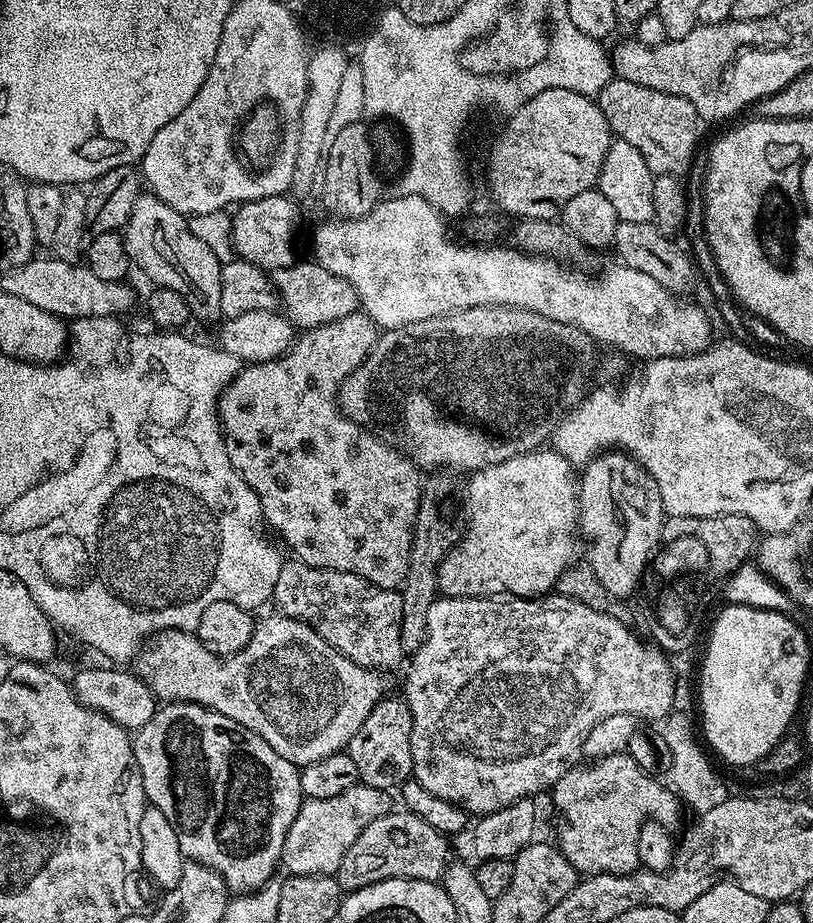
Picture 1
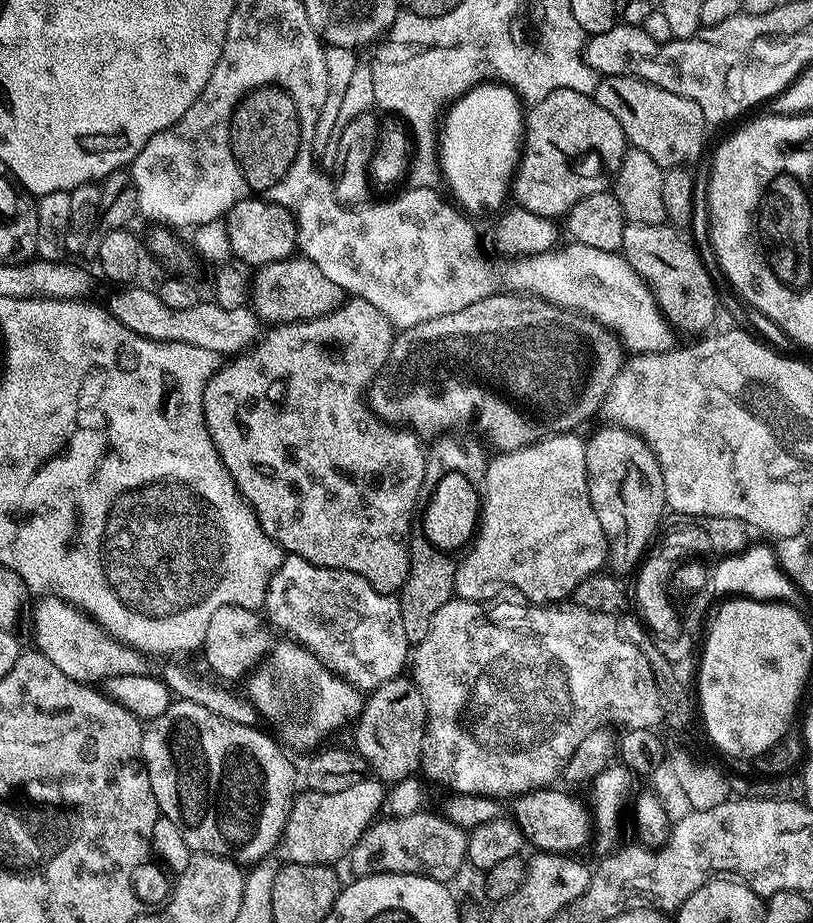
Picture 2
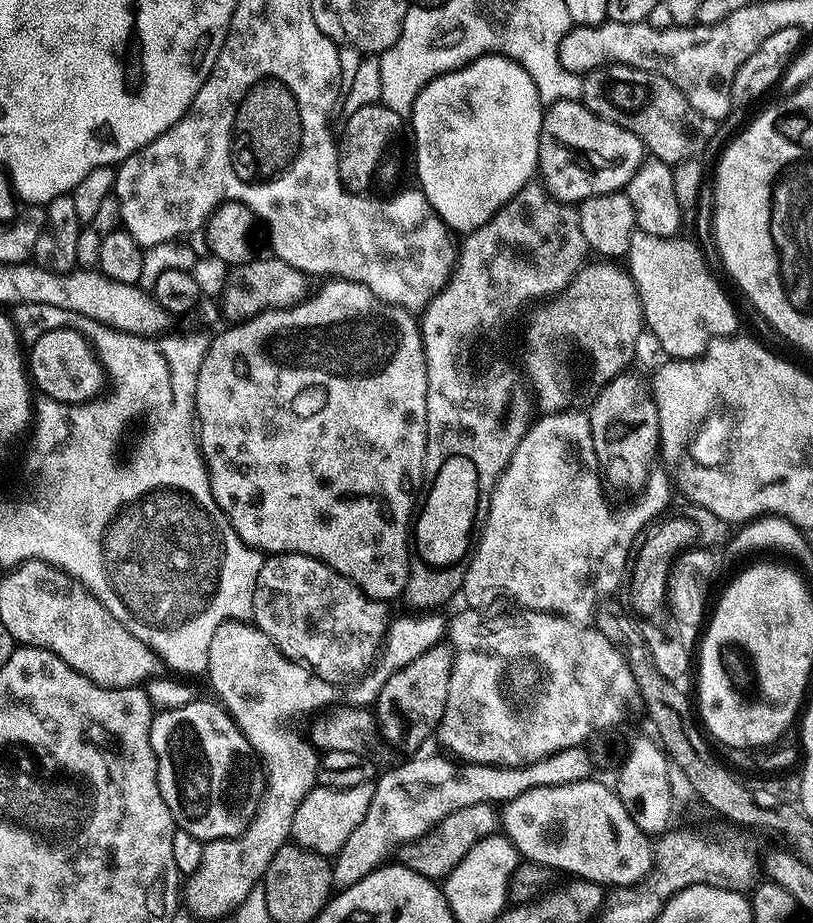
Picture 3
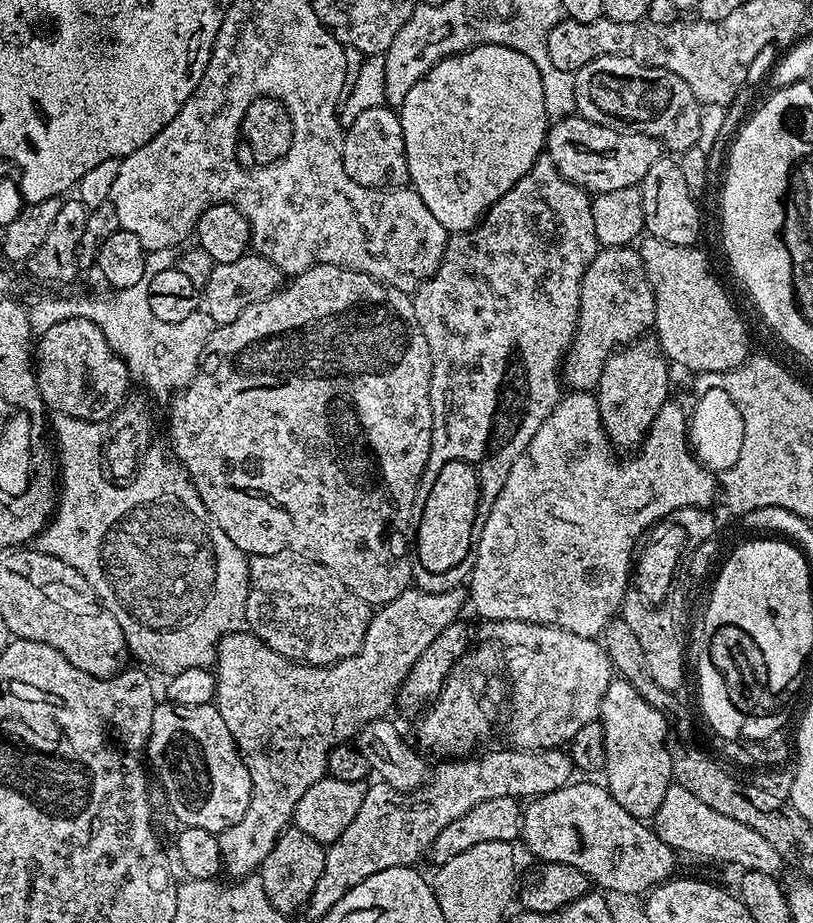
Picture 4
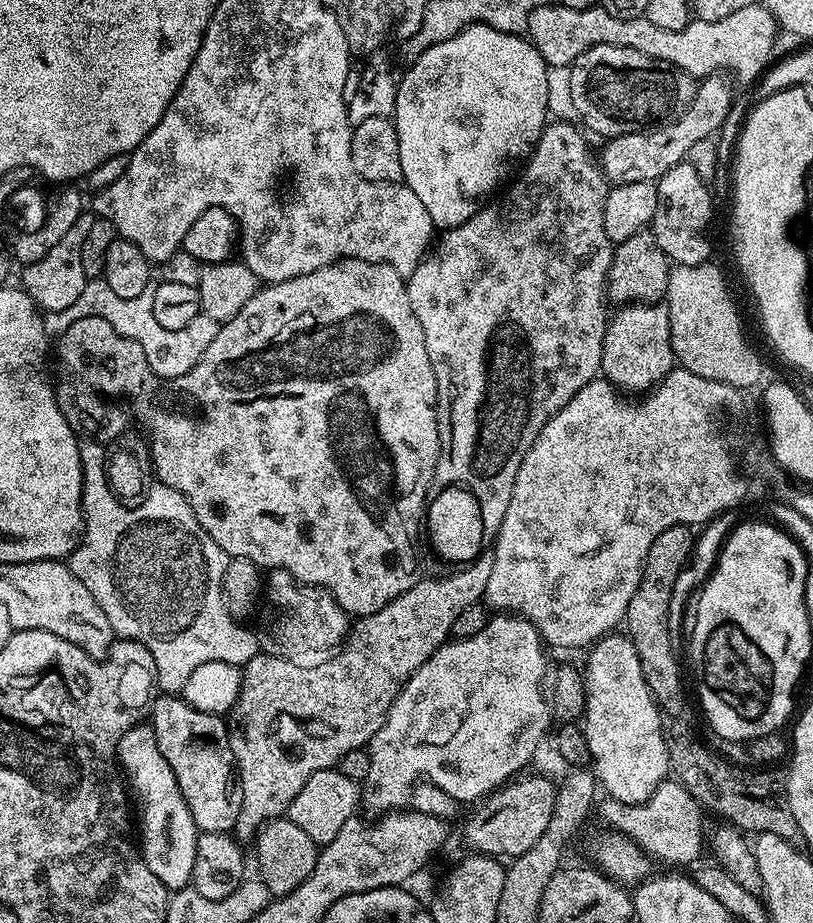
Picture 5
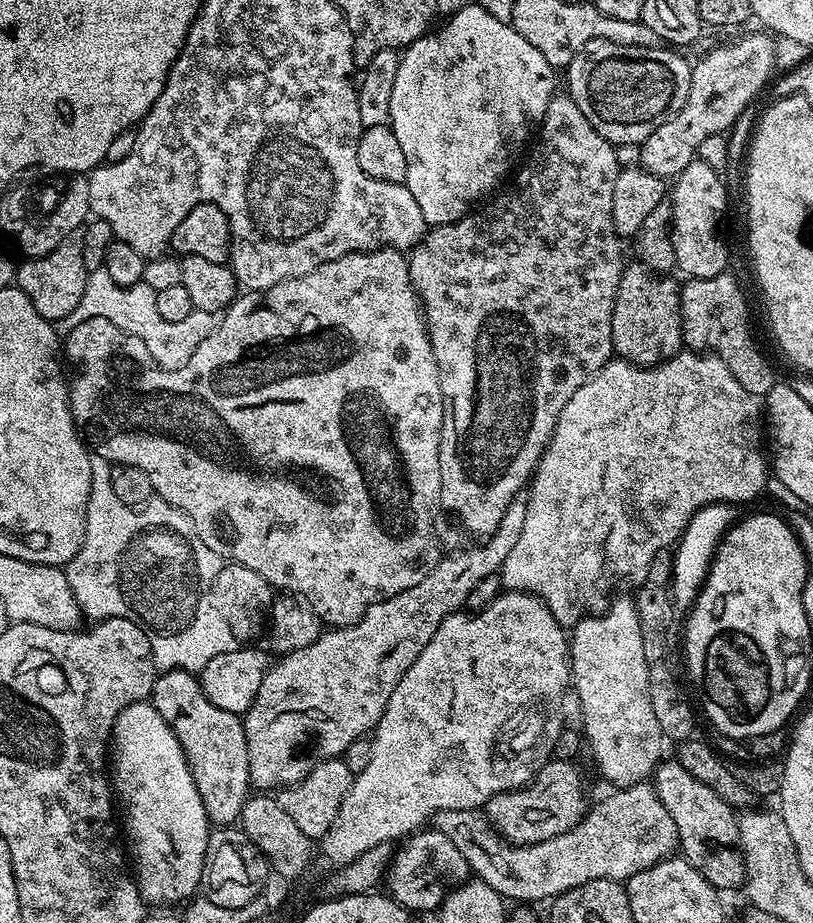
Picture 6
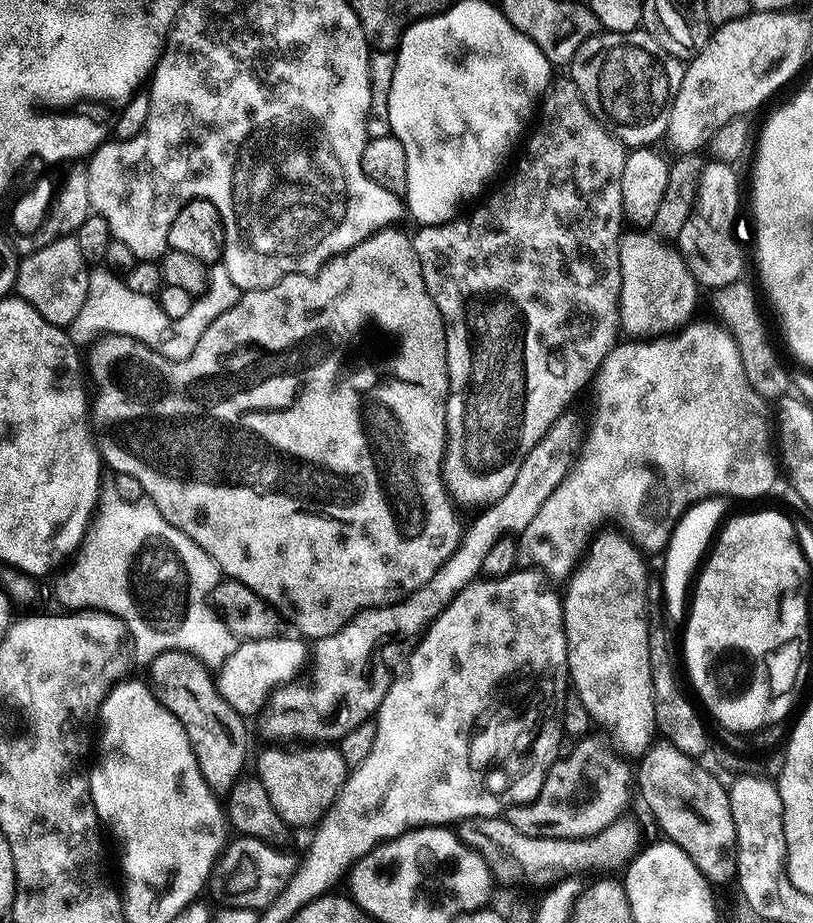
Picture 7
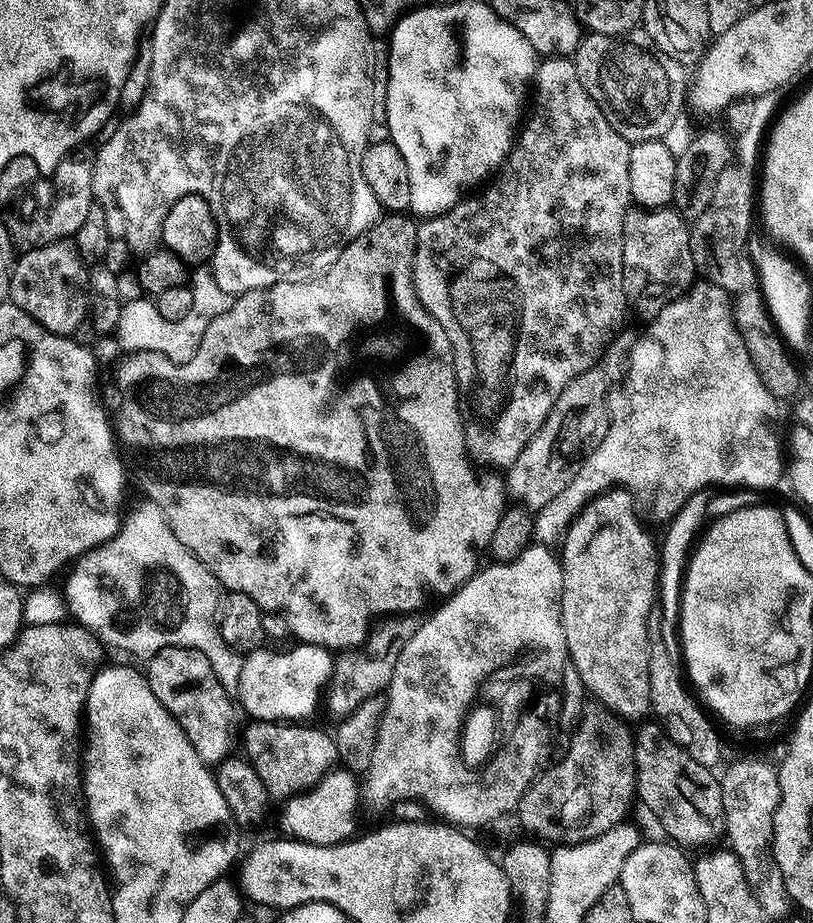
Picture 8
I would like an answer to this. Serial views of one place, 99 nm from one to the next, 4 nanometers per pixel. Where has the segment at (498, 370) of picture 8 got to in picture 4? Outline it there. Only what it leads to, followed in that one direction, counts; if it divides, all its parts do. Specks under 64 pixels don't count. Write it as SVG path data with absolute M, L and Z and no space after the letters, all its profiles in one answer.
M547 154L540 155L534 162L532 169L523 176L494 206L488 208L488 212L475 228L468 232L457 232L449 235L448 245L444 247L442 262L438 270L428 280L424 281L415 292L411 293L412 305L414 306L414 318L418 318L418 326L422 326L422 334L426 334L426 346L430 346L430 358L432 359L432 373L430 374L430 410L432 411L432 449L430 458L426 462L426 470L420 479L418 494L414 498L414 506L421 510L426 506L426 500L434 482L438 479L438 472L448 462L461 460L468 463L476 470L476 476L480 485L479 515L486 517L494 506L502 486L506 486L506 478L510 474L510 466L518 462L518 458L530 446L530 438L538 434L538 426L550 418L550 414L558 406L562 395L562 365L564 357L568 355L568 347L572 345L572 339L576 333L576 323L580 317L580 287L582 286L582 274L594 262L601 246L596 241L594 234L594 214L592 213L592 201L589 193L571 184L554 166L552 159Z

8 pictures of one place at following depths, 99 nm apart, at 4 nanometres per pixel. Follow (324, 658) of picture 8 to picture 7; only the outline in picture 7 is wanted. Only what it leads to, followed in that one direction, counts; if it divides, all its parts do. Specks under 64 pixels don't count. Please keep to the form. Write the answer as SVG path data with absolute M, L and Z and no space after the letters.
M277 634L261 640L237 643L234 654L226 657L220 665L214 676L216 689L222 694L222 698L226 698L226 702L230 702L230 706L239 716L259 717L268 697L283 684L293 683L299 677L296 675L305 671L306 661L310 656L309 645L303 639L292 636Z

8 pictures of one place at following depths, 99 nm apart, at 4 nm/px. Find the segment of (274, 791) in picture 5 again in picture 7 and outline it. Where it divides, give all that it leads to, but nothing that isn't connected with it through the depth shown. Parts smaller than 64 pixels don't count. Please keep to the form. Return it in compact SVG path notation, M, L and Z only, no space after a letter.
M572 410L565 412L556 419L554 426L550 426L550 430L546 430L538 446L534 446L534 450L526 454L522 467L518 469L518 474L514 477L514 483L510 485L510 490L506 490L506 494L502 494L498 502L483 509L477 515L480 517L469 528L467 525L463 529L460 545L454 550L454 554L450 554L450 558L446 558L446 562L436 571L434 578L430 578L430 582L426 582L397 604L387 604L381 608L367 608L365 612L358 613L342 630L315 641L310 652L310 667L306 672L308 681L305 684L300 684L301 682L283 684L281 688L277 688L268 697L264 711L258 717L258 723L268 742L288 742L284 740L339 742L346 734L350 734L350 730L354 730L354 726L362 726L362 722L375 717L380 709L382 698L386 698L390 690L394 673L411 656L416 649L417 642L438 618L438 614L442 614L442 610L446 610L446 606L454 602L459 592L481 575L482 562L485 561L486 554L493 549L496 542L511 537L513 534L522 533L526 530L526 526L530 526L538 510L542 510L542 502L546 502L546 498L550 498L550 494L558 490L562 478L566 478L566 474L572 469L572 463L576 460L582 442L582 420L580 424L579 418L574 413L575 411Z

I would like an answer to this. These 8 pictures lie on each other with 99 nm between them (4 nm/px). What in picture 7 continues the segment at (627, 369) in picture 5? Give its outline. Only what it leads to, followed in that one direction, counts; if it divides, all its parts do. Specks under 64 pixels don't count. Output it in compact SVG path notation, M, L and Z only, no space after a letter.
M628 230L620 238L620 327L628 338L664 338L695 317L698 285L694 274L690 274L679 247L671 248L650 233Z

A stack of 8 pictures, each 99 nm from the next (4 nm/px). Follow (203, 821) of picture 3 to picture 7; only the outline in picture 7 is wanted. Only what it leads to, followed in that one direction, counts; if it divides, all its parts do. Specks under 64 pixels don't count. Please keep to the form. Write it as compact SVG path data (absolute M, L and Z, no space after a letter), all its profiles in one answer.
M163 652L158 654L147 665L147 683L152 693L182 722L182 730L186 730L186 738L190 738L190 746L194 750L194 758L198 758L198 770L202 770L202 778L206 778L206 786L217 794L227 794L236 785L237 780L245 775L244 763L248 760L248 728L245 717L239 716L226 698L216 689L216 681L213 673L205 666L197 656L188 652Z

